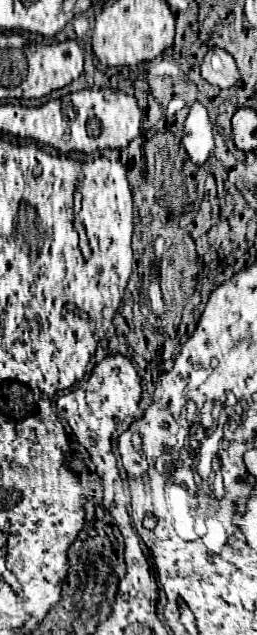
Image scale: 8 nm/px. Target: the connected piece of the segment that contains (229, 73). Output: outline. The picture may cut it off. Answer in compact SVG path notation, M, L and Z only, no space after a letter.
M212 47L202 61L202 77L210 85L226 89L226 87L232 87L240 79L240 73L230 53L226 53L220 47Z

